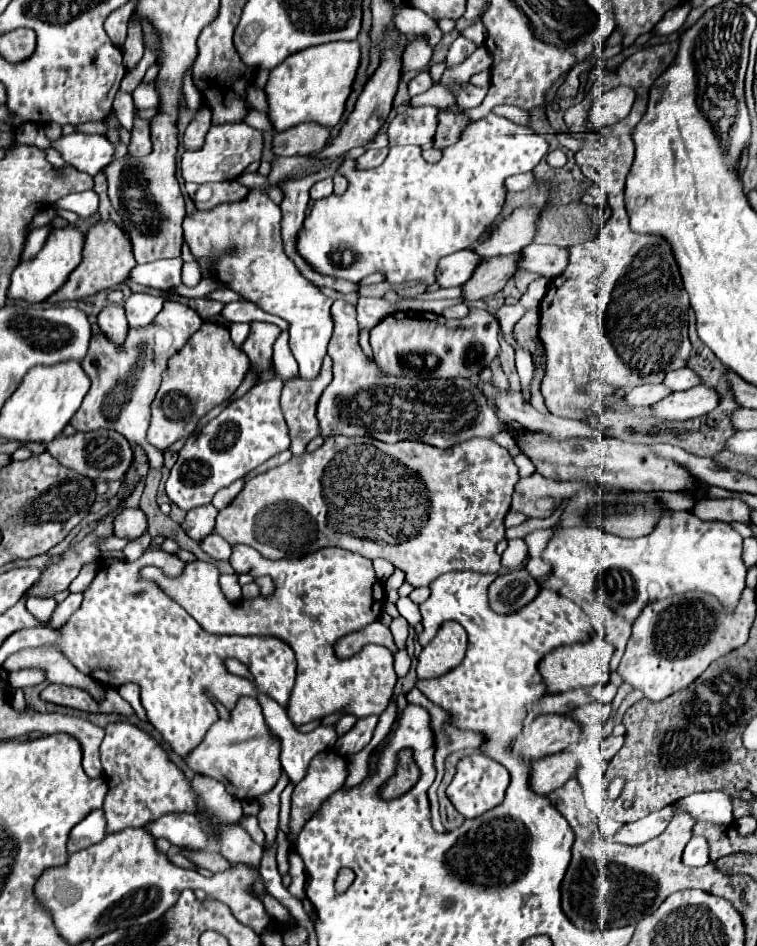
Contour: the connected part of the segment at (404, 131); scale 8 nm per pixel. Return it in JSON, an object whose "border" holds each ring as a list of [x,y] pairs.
{"border":[[[421,106],[407,108],[403,114],[397,114],[389,124],[389,142],[425,146],[435,136],[439,112],[441,110],[437,106]]]}

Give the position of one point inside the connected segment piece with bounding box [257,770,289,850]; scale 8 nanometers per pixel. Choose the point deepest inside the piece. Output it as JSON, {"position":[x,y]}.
{"position":[268,818]}

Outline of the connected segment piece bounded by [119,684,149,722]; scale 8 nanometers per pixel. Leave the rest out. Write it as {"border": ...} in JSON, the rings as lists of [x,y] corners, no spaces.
{"border":[[[127,684],[127,686],[121,686],[119,688],[119,694],[121,694],[121,698],[125,698],[133,708],[135,708],[135,712],[137,712],[137,716],[139,716],[139,720],[143,720],[143,722],[149,722],[149,718],[147,718],[147,714],[145,714],[145,708],[143,708],[143,704],[141,704],[141,696],[139,696],[139,686],[135,686],[135,684]]]}

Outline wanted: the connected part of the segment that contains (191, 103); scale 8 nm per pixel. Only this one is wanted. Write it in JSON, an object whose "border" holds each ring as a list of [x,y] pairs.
{"border":[[[188,69],[184,76],[183,93],[187,108],[197,110],[203,102],[201,93],[196,89],[192,81],[192,69]]]}

